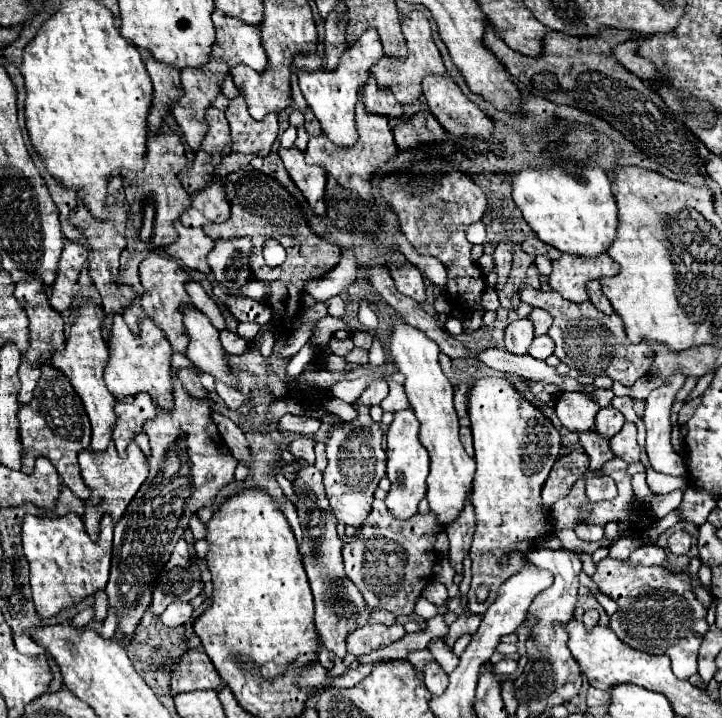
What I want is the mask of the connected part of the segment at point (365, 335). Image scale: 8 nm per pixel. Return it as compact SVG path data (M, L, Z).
M358 330L358 332L352 336L352 340L354 340L354 344L356 344L358 348L364 348L364 350L370 350L370 346L372 346L372 342L374 342L374 338L370 336L370 332L364 332L364 330Z

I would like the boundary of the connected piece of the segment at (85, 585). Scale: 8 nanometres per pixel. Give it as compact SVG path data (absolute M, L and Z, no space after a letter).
M68 512L60 518L38 518L26 514L22 520L22 546L30 564L30 586L36 612L42 618L58 614L62 608L92 596L108 582L110 558L112 558L112 530L114 520L110 514L102 514L98 540L90 540L80 518Z

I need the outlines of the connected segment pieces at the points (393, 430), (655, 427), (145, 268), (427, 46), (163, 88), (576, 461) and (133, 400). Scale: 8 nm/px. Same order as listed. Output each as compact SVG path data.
M406 408L406 410L394 412L394 420L386 434L386 440L388 440L388 450L386 450L388 472L386 472L386 476L392 482L392 488L386 496L386 506L398 518L410 518L412 514L416 514L418 502L426 494L426 476L430 470L430 456L428 456L428 450L420 442L418 430L420 430L420 422L416 420L414 410Z
M674 372L672 376L666 378L666 382L662 386L658 386L656 390L650 392L650 396L646 398L646 410L644 410L644 424L646 424L646 454L650 458L650 466L656 470L656 472L662 472L662 474L670 474L670 476L680 476L686 472L686 466L684 466L684 460L680 454L676 454L670 446L670 430L672 430L672 424L670 424L670 408L676 400L676 394L678 390L684 386L686 382L686 376L682 372Z
M152 250L152 254L148 254L142 264L140 264L140 282L144 286L144 294L136 296L132 306L124 308L124 322L132 328L132 332L138 332L138 322L146 316L154 318L154 322L158 322L158 326L164 330L168 342L172 344L172 350L176 352L184 352L186 344L188 344L188 336L184 334L182 328L182 314L178 310L178 306L182 302L190 302L188 294L184 290L184 282L188 282L190 276L180 268L180 264L176 260L168 260L164 256L160 256L156 250Z
M410 10L404 14L402 18L402 32L408 44L408 56L406 58L396 58L396 56L388 56L384 54L372 68L372 74L376 78L376 82L380 86L388 86L392 90L392 94L396 96L396 100L400 104L412 104L416 100L422 100L422 76L424 74L446 74L446 68L442 64L442 56L432 40L432 30L430 30L430 22L424 16L422 10Z
M146 52L146 70L150 74L154 92L152 92L152 106L150 106L150 114L148 114L148 130L156 132L162 122L164 116L168 114L170 106L174 100L180 98L180 72L176 68L172 68L166 62L156 60L150 52Z
M572 450L570 454L560 456L554 462L552 472L550 472L550 476L548 476L548 480L546 480L544 488L542 488L542 494L540 494L544 508L550 510L556 500L568 496L574 482L578 478L582 478L584 472L588 472L588 466L590 466L590 462L588 462L584 452Z
M134 394L126 400L116 400L114 412L118 420L112 428L112 440L118 454L126 454L128 442L142 430L142 424L152 418L152 414L156 414L154 400L150 394Z

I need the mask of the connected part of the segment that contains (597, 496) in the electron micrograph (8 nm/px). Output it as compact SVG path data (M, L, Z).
M592 476L586 480L586 494L592 502L616 496L616 484L608 476Z

